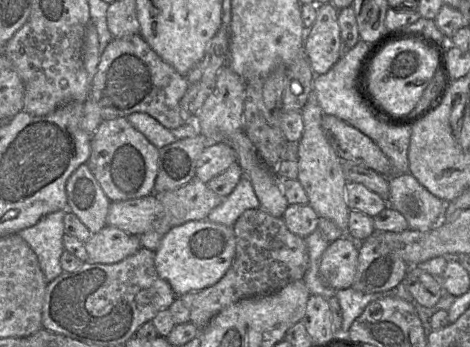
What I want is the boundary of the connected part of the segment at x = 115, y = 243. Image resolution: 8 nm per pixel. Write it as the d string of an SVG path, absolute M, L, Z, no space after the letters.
M110 225L92 234L85 242L89 263L114 264L141 248L139 235L132 235Z

